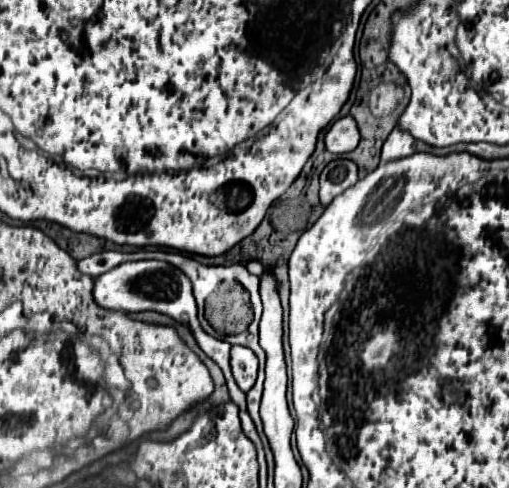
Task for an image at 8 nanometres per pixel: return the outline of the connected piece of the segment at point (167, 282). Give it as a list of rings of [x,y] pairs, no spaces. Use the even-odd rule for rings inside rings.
[[[142,260],[142,262],[126,262],[126,264],[120,264],[116,266],[114,270],[102,274],[96,278],[96,286],[94,286],[94,300],[96,304],[100,304],[102,308],[108,308],[108,310],[124,310],[124,312],[144,312],[144,310],[154,310],[154,312],[162,312],[162,314],[168,314],[172,316],[174,320],[182,322],[182,324],[188,324],[198,346],[202,348],[202,352],[212,358],[224,372],[224,378],[226,378],[226,384],[228,384],[228,390],[230,390],[230,398],[232,402],[240,408],[240,420],[242,420],[242,430],[244,434],[254,442],[254,446],[258,448],[258,454],[260,454],[260,462],[264,458],[264,450],[262,450],[262,442],[258,438],[258,432],[256,432],[256,426],[246,410],[246,394],[236,386],[234,378],[232,378],[232,372],[230,372],[230,364],[228,364],[228,358],[230,358],[230,344],[228,342],[222,342],[218,338],[212,338],[208,336],[200,322],[198,322],[198,308],[196,308],[196,300],[194,300],[194,294],[192,294],[192,284],[190,280],[186,278],[186,274],[182,270],[178,270],[176,266],[168,264],[168,262],[160,262],[160,260]]]

